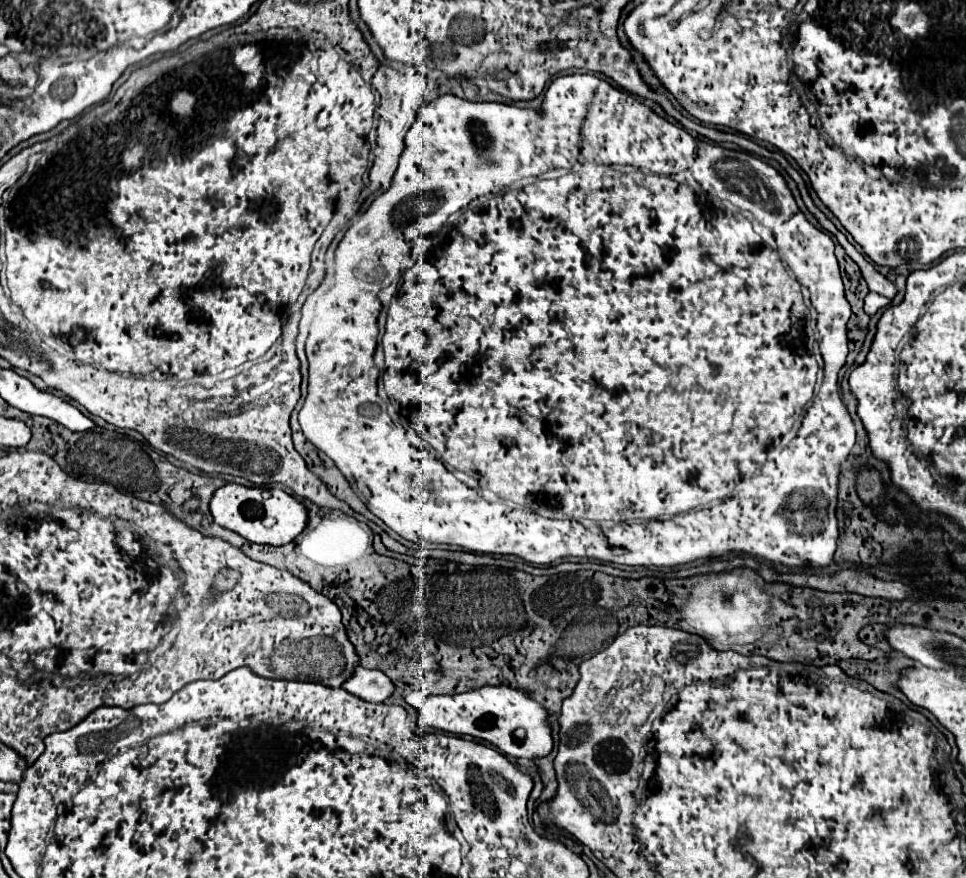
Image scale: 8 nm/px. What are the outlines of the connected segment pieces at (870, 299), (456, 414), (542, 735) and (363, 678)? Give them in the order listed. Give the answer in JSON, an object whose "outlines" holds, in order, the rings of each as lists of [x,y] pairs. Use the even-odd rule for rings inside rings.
{"outlines":[[[[868,293],[866,303],[864,303],[864,311],[868,315],[874,315],[880,307],[888,307],[888,305],[890,305],[890,299],[886,299],[886,297],[878,295],[878,293]]],[[[573,74],[573,75],[562,75],[562,77],[558,77],[558,79],[554,79],[554,81],[552,81],[552,83],[550,83],[550,87],[548,87],[548,91],[546,91],[546,95],[544,95],[544,101],[542,101],[542,107],[540,107],[540,111],[534,111],[534,109],[522,109],[522,107],[514,107],[514,105],[504,105],[504,103],[490,103],[490,101],[486,101],[486,103],[474,103],[474,101],[466,101],[466,99],[460,99],[460,97],[456,97],[456,95],[442,95],[442,97],[438,97],[438,99],[434,99],[434,101],[432,101],[432,103],[428,103],[428,105],[424,105],[424,107],[422,107],[422,109],[420,109],[420,113],[418,113],[418,117],[416,117],[416,121],[414,121],[414,125],[412,125],[412,127],[410,127],[410,129],[408,129],[408,133],[406,133],[406,147],[404,147],[404,151],[402,151],[402,155],[400,155],[400,165],[398,165],[398,169],[396,169],[396,173],[394,173],[394,177],[392,177],[392,185],[390,185],[390,189],[388,189],[388,191],[386,191],[386,193],[382,193],[382,195],[380,195],[380,197],[376,197],[376,199],[374,199],[374,203],[372,203],[372,205],[370,205],[370,207],[368,207],[368,211],[366,211],[366,213],[364,213],[364,215],[362,215],[362,217],[358,217],[358,219],[356,219],[356,221],[354,221],[354,223],[352,223],[352,227],[350,227],[350,229],[348,229],[348,231],[346,231],[346,235],[344,235],[344,239],[342,239],[342,240],[341,240],[341,241],[340,241],[340,242],[339,242],[339,244],[338,244],[338,249],[336,249],[336,265],[335,265],[335,271],[334,271],[334,272],[333,272],[333,273],[332,273],[332,270],[331,270],[331,269],[332,269],[332,265],[331,265],[331,262],[329,262],[329,261],[331,261],[331,260],[333,260],[333,257],[331,257],[331,258],[328,258],[328,257],[325,257],[325,258],[326,258],[326,262],[325,262],[325,263],[326,263],[326,267],[327,267],[327,269],[326,269],[326,273],[327,273],[327,272],[328,272],[328,274],[329,274],[329,275],[330,275],[330,276],[329,276],[329,277],[330,277],[330,279],[332,279],[332,283],[333,283],[333,284],[332,284],[332,286],[331,286],[331,288],[330,288],[330,286],[329,286],[329,288],[328,288],[328,289],[327,289],[327,291],[326,291],[326,292],[324,292],[324,293],[323,293],[323,294],[320,294],[320,295],[319,295],[319,296],[318,296],[318,297],[319,297],[319,298],[318,298],[318,299],[317,299],[317,300],[315,300],[315,299],[313,299],[313,298],[315,298],[315,294],[313,294],[313,293],[312,293],[312,294],[311,294],[311,295],[310,295],[310,296],[309,296],[309,297],[308,297],[308,298],[307,298],[307,299],[306,299],[306,301],[305,301],[305,303],[304,303],[304,305],[303,305],[303,307],[302,307],[302,310],[301,310],[301,313],[302,313],[302,316],[301,316],[301,320],[300,320],[300,322],[299,322],[299,327],[300,327],[300,325],[301,325],[301,324],[307,324],[307,325],[308,325],[308,326],[307,326],[307,327],[308,327],[308,329],[306,329],[306,330],[307,330],[307,336],[306,336],[306,357],[308,357],[308,395],[306,395],[306,401],[304,401],[304,407],[302,407],[302,411],[300,411],[300,427],[302,427],[302,433],[304,433],[304,437],[306,437],[306,439],[308,439],[308,441],[310,441],[310,443],[312,443],[312,445],[314,445],[314,447],[318,447],[318,449],[320,449],[320,451],[324,451],[324,453],[326,453],[326,455],[328,455],[328,457],[330,457],[330,459],[332,459],[332,461],[334,461],[334,463],[336,463],[336,467],[338,467],[338,469],[340,469],[340,471],[342,471],[342,473],[344,473],[344,477],[346,477],[346,479],[348,479],[348,483],[350,483],[350,485],[352,485],[352,489],[354,489],[354,493],[356,493],[356,495],[358,495],[358,497],[360,497],[360,499],[362,499],[362,501],[364,501],[364,505],[366,505],[366,507],[368,507],[368,509],[370,509],[370,511],[372,511],[372,513],[374,513],[374,515],[376,515],[376,517],[378,517],[378,519],[382,519],[382,521],[384,521],[384,523],[386,523],[386,525],[388,525],[388,527],[390,527],[390,529],[392,529],[392,531],[396,531],[396,533],[398,533],[398,535],[400,535],[400,537],[404,537],[404,539],[408,539],[408,541],[412,541],[412,542],[414,542],[414,543],[420,543],[420,545],[424,545],[424,543],[446,543],[446,545],[456,545],[456,546],[458,546],[458,547],[462,547],[462,549],[463,549],[463,550],[465,550],[465,551],[469,551],[469,552],[475,552],[475,553],[482,553],[482,554],[486,554],[486,555],[516,555],[516,557],[520,557],[520,559],[524,559],[524,561],[528,561],[528,563],[534,563],[534,565],[548,565],[548,563],[552,563],[552,561],[556,561],[556,559],[562,559],[562,557],[588,557],[588,559],[600,559],[600,562],[605,562],[605,563],[612,563],[612,564],[614,564],[614,565],[628,565],[628,566],[632,566],[632,567],[636,567],[636,566],[640,566],[640,567],[641,567],[641,566],[645,566],[645,567],[651,567],[651,566],[655,566],[655,567],[674,567],[674,565],[684,565],[684,563],[692,563],[692,561],[698,561],[698,559],[710,559],[710,557],[720,557],[720,555],[724,555],[724,553],[728,553],[728,551],[740,551],[740,553],[748,553],[748,555],[754,555],[754,557],[762,557],[762,559],[766,559],[766,561],[772,561],[772,563],[784,563],[784,565],[788,565],[788,567],[798,567],[798,569],[802,569],[802,567],[804,567],[804,565],[808,565],[808,567],[824,567],[824,565],[828,565],[828,563],[830,563],[830,561],[832,561],[832,555],[834,555],[834,551],[836,551],[836,539],[838,539],[838,523],[836,523],[836,503],[838,503],[838,471],[840,471],[840,463],[842,463],[842,461],[844,461],[844,459],[846,459],[846,457],[848,457],[848,453],[850,453],[850,449],[852,449],[852,447],[854,447],[854,441],[856,441],[856,429],[854,429],[854,421],[852,421],[852,417],[850,417],[850,415],[848,415],[848,409],[846,409],[846,405],[844,405],[844,403],[842,403],[842,399],[840,399],[840,393],[838,393],[838,383],[836,383],[836,379],[838,379],[838,371],[840,371],[840,369],[842,369],[842,365],[844,365],[844,363],[846,363],[846,355],[848,355],[848,339],[846,339],[846,323],[848,323],[848,319],[850,319],[850,305],[848,305],[848,303],[846,303],[846,295],[844,295],[844,285],[842,285],[842,277],[840,277],[840,269],[838,269],[838,261],[836,261],[836,255],[834,255],[834,241],[832,241],[832,239],[830,239],[830,235],[826,235],[826,233],[824,233],[824,231],[820,231],[820,229],[816,229],[816,227],[814,227],[814,225],[810,225],[810,223],[808,223],[808,221],[806,221],[806,217],[804,217],[804,213],[802,213],[802,211],[800,211],[800,209],[798,209],[798,205],[796,205],[796,201],[794,201],[794,197],[792,197],[792,193],[790,193],[790,189],[788,189],[788,187],[786,187],[786,181],[784,181],[784,179],[782,179],[782,175],[780,175],[780,173],[778,173],[778,171],[776,171],[776,169],[774,169],[774,167],[772,167],[772,165],[768,165],[768,163],[764,163],[764,161],[760,161],[760,159],[758,159],[758,157],[754,157],[754,155],[750,155],[750,153],[746,153],[746,151],[744,151],[744,153],[742,153],[742,151],[732,151],[732,149],[722,149],[722,147],[720,147],[720,145],[714,145],[714,143],[708,143],[708,141],[698,141],[698,139],[694,139],[694,137],[692,137],[692,135],[690,135],[690,133],[688,133],[688,131],[686,131],[686,129],[682,129],[682,127],[676,127],[676,125],[672,125],[672,123],[670,123],[670,121],[666,121],[666,119],[664,119],[664,117],[660,117],[660,115],[656,115],[656,113],[654,113],[654,111],[652,111],[652,109],[650,109],[650,107],[648,107],[648,105],[644,105],[644,103],[642,103],[642,101],[638,101],[638,99],[636,99],[636,97],[634,97],[634,95],[630,95],[630,93],[624,93],[624,91],[622,91],[622,89],[616,89],[616,87],[612,87],[612,83],[608,83],[608,81],[604,81],[604,79],[600,79],[600,78],[597,78],[597,77],[596,77],[596,76],[594,76],[594,75],[593,75],[593,74]],[[480,195],[486,195],[486,197],[490,197],[490,199],[488,199],[488,203],[484,203],[484,205],[480,205],[480,207],[474,207],[474,209],[472,209],[472,207],[470,207],[470,203],[472,203],[472,201],[474,201],[474,199],[476,199],[476,197],[480,197]],[[464,207],[466,207],[466,211],[464,211],[464,213],[462,213],[462,215],[460,215],[460,219],[458,219],[458,223],[456,223],[456,225],[454,225],[454,227],[450,227],[450,229],[452,229],[452,231],[450,231],[450,229],[448,229],[448,231],[446,231],[446,233],[444,233],[444,235],[438,235],[438,237],[436,237],[436,241],[434,241],[434,243],[432,243],[432,238],[433,238],[433,237],[434,237],[434,236],[435,236],[435,235],[436,235],[436,232],[437,232],[437,231],[438,231],[438,230],[441,230],[441,229],[442,229],[442,227],[447,227],[447,224],[446,224],[446,223],[448,223],[448,219],[450,219],[450,217],[452,217],[452,215],[454,215],[454,213],[458,213],[458,211],[462,211],[462,209],[464,209]],[[378,333],[379,333],[379,334],[380,334],[380,336],[382,336],[382,335],[383,335],[383,334],[384,334],[384,351],[383,351],[383,348],[382,348],[382,343],[381,343],[381,340],[378,340],[378,345],[377,345],[377,337],[378,337]],[[384,353],[386,353],[386,391],[385,391],[385,389],[384,389],[384,386],[379,386],[379,385],[380,385],[380,384],[381,384],[381,383],[379,383],[379,381],[380,381],[380,380],[381,380],[381,377],[382,377],[382,375],[383,375],[383,371],[384,371],[384,369],[385,369],[385,356],[384,356]]],[[[484,685],[458,695],[429,695],[424,702],[419,702],[418,691],[405,693],[403,697],[418,711],[417,724],[420,728],[440,729],[452,735],[470,735],[474,739],[488,741],[508,757],[540,759],[550,755],[554,747],[548,711],[530,695],[530,691],[508,685]]],[[[360,665],[354,669],[354,675],[342,683],[342,689],[364,701],[374,701],[374,703],[382,703],[394,693],[392,681],[382,671],[364,669]]]]}

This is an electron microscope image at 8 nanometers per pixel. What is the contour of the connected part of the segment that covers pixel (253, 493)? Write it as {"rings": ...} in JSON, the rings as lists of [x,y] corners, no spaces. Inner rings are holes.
{"rings":[[[228,483],[214,493],[210,501],[210,513],[218,525],[242,535],[250,543],[264,545],[286,545],[294,541],[308,525],[306,507],[284,489],[258,489],[236,483]]]}

